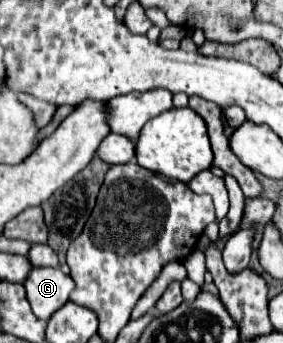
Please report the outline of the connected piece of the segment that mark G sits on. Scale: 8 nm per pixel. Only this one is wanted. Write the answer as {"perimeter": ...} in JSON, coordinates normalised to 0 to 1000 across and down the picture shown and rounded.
{"perimeter":[[[110,781],[81,834],[117,915],[145,933],[173,933],[180,915],[244,875],[265,822],[208,781]]]}

